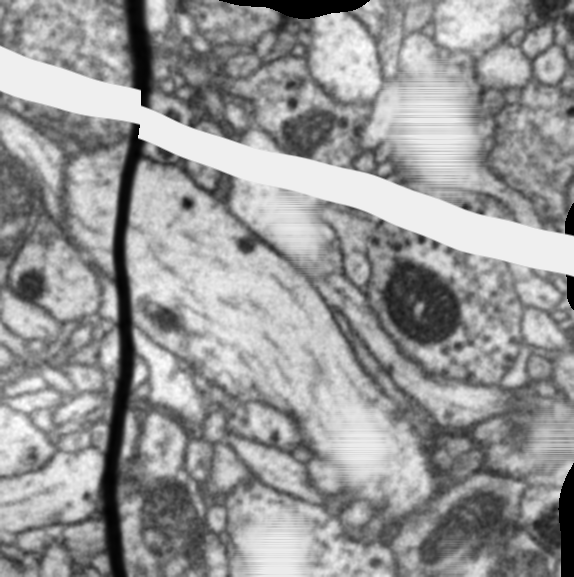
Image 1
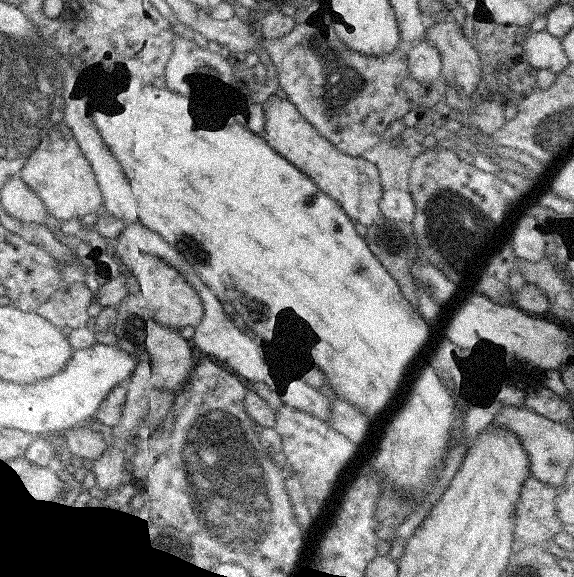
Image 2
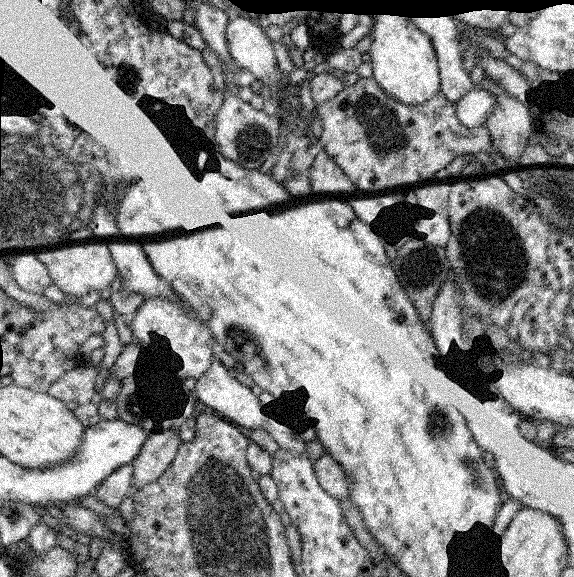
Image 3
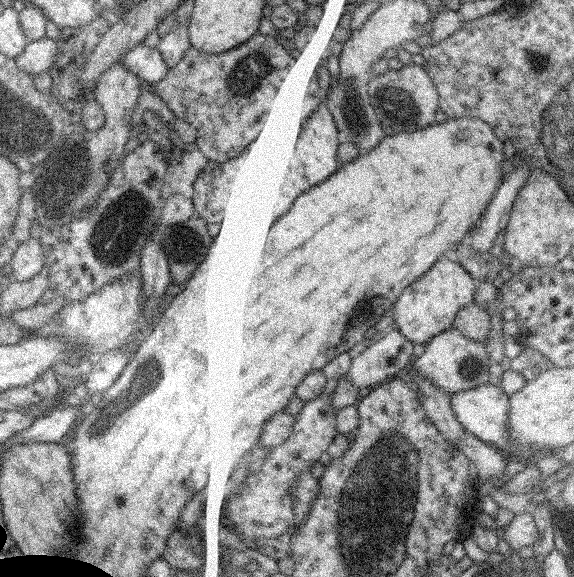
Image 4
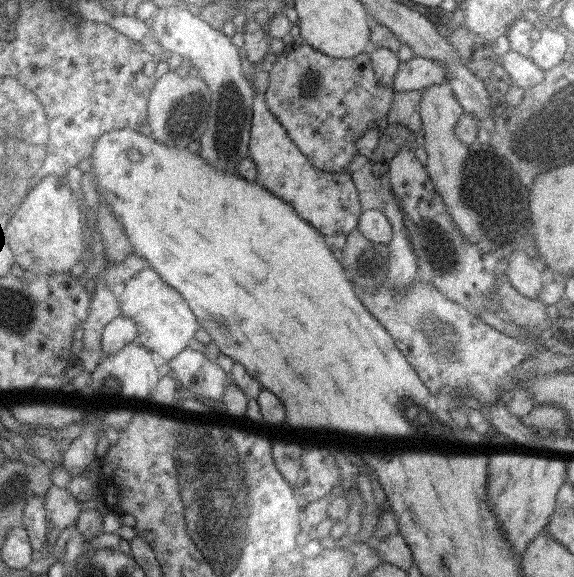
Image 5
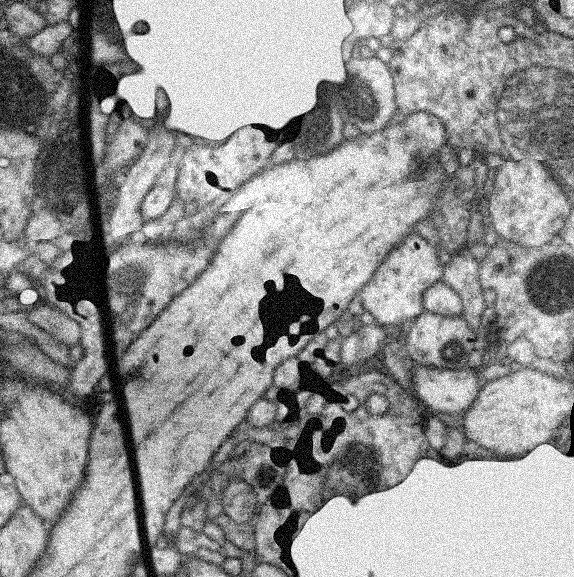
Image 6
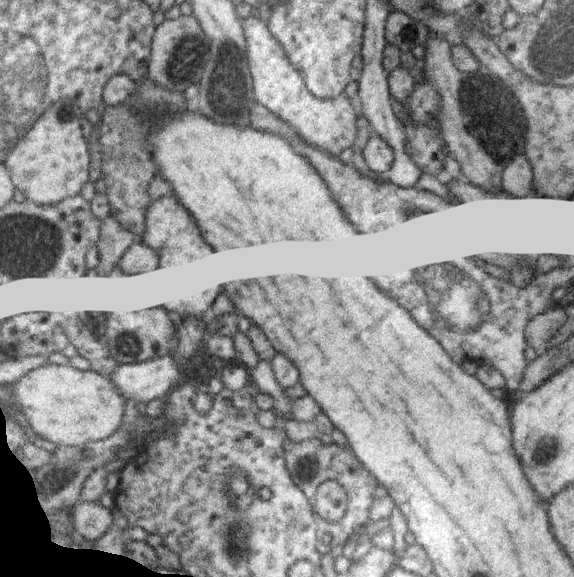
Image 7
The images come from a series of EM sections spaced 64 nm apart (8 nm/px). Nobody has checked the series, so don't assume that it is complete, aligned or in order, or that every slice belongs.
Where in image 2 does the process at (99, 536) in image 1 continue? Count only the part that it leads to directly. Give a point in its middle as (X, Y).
(83, 443)

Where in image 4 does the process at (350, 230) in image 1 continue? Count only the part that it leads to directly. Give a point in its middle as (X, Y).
(181, 178)

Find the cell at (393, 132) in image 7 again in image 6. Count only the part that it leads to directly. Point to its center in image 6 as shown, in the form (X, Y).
(125, 225)

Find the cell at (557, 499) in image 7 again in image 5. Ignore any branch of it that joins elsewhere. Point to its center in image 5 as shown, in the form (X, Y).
(550, 572)

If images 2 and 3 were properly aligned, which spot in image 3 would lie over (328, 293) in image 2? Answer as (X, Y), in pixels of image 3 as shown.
(338, 343)

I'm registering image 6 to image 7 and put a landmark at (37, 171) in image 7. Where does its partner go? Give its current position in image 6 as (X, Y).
(542, 210)

